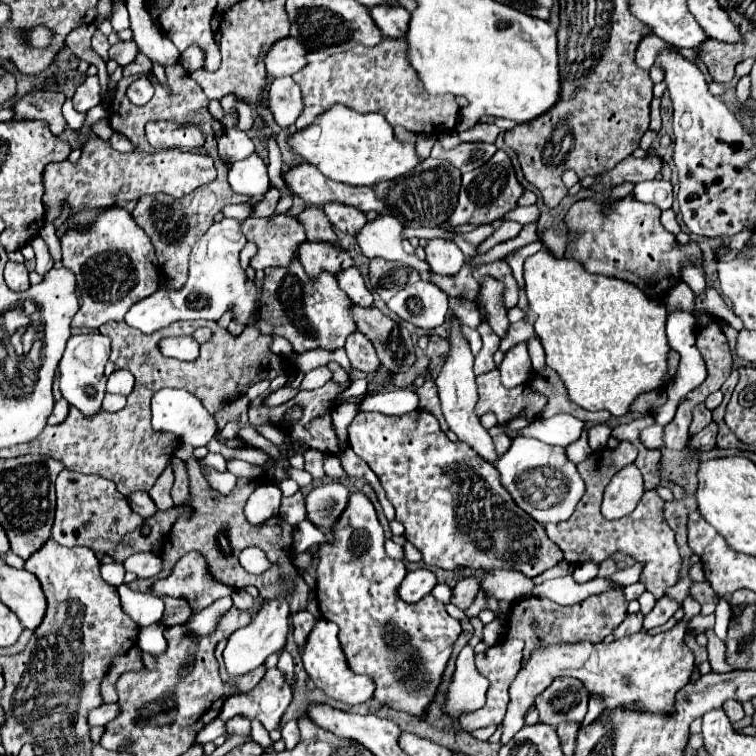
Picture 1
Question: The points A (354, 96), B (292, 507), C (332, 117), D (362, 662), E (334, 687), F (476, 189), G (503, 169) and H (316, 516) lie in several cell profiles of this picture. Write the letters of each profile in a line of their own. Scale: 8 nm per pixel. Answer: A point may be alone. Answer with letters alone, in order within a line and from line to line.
A
B
C
D
E
F G
H

